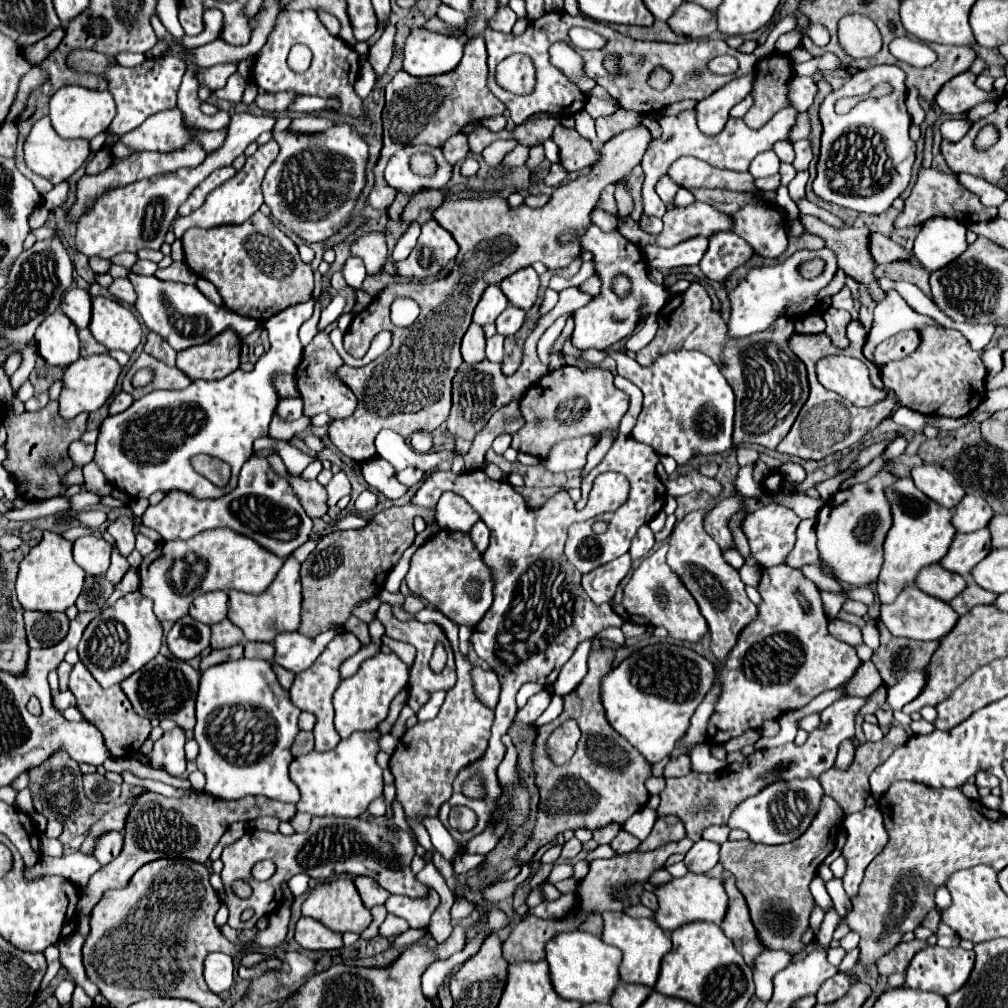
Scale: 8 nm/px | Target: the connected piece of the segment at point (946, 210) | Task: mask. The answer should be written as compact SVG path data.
M922 168L916 186L912 188L912 194L906 198L906 206L896 218L894 226L896 228L908 228L908 226L922 226L926 220L936 218L936 216L946 216L954 218L962 224L976 224L976 222L986 222L998 216L998 208L986 208L976 194L968 192L954 174L944 174L934 168Z

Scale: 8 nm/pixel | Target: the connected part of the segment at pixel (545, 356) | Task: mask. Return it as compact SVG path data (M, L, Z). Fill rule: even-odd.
M566 316L558 318L558 320L542 334L542 338L540 338L540 342L538 342L538 358L546 364L546 368L550 366L550 352L552 352L556 340L560 338L564 324L566 324Z

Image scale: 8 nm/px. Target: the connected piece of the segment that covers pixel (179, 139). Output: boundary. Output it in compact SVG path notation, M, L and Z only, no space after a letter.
M170 108L170 110L162 110L162 112L158 112L158 114L154 114L154 116L150 116L150 118L146 118L138 128L134 128L132 132L128 132L128 134L124 134L116 144L114 144L114 148L112 148L112 164L116 164L116 162L120 162L120 160L124 160L124 158L128 158L128 156L132 156L132 154L136 154L136 152L142 152L142 150L146 150L146 152L174 152L174 150L178 150L178 148L184 148L186 144L190 144L190 142L198 142L206 152L212 152L214 148L218 148L218 146L222 146L222 140L226 138L226 130L224 132L206 132L206 130L194 130L194 128L190 128L188 124L186 124L186 120L184 120L184 116L182 116L182 112L178 110L178 108Z

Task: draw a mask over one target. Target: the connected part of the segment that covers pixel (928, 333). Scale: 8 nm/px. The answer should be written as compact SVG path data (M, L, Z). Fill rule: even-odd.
M926 326L920 330L922 342L916 352L898 362L884 366L884 386L894 390L898 402L920 414L962 418L970 414L984 398L986 368L980 352L974 352L958 330L942 330Z

